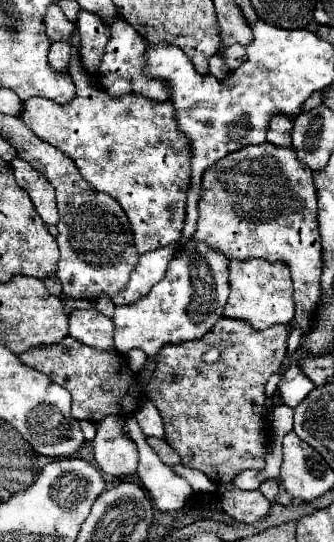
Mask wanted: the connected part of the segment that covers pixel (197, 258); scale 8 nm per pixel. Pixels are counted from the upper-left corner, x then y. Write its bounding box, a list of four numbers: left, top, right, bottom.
[112,240,230,382]

